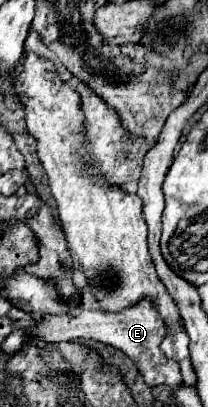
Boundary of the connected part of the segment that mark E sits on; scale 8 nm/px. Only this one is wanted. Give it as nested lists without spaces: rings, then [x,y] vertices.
[[[144,300],[144,304],[136,304],[136,308],[128,308],[120,314],[100,312],[100,310],[78,310],[74,316],[38,316],[40,320],[40,336],[44,336],[48,342],[60,342],[60,340],[78,340],[78,338],[92,338],[100,340],[104,344],[110,344],[122,352],[126,352],[136,364],[140,374],[144,376],[148,386],[178,386],[182,382],[178,362],[168,360],[160,352],[160,340],[164,338],[164,324],[160,316],[156,316],[156,310],[152,308],[152,300]]]

